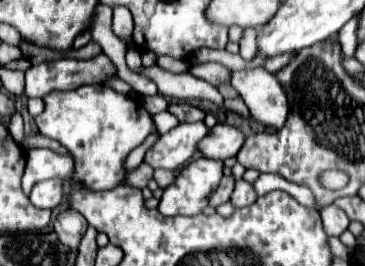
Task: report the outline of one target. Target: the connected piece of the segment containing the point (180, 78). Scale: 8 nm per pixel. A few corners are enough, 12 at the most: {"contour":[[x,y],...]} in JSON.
{"contour":[[143,68],[169,100],[211,100],[223,96],[189,72],[173,74]]}

